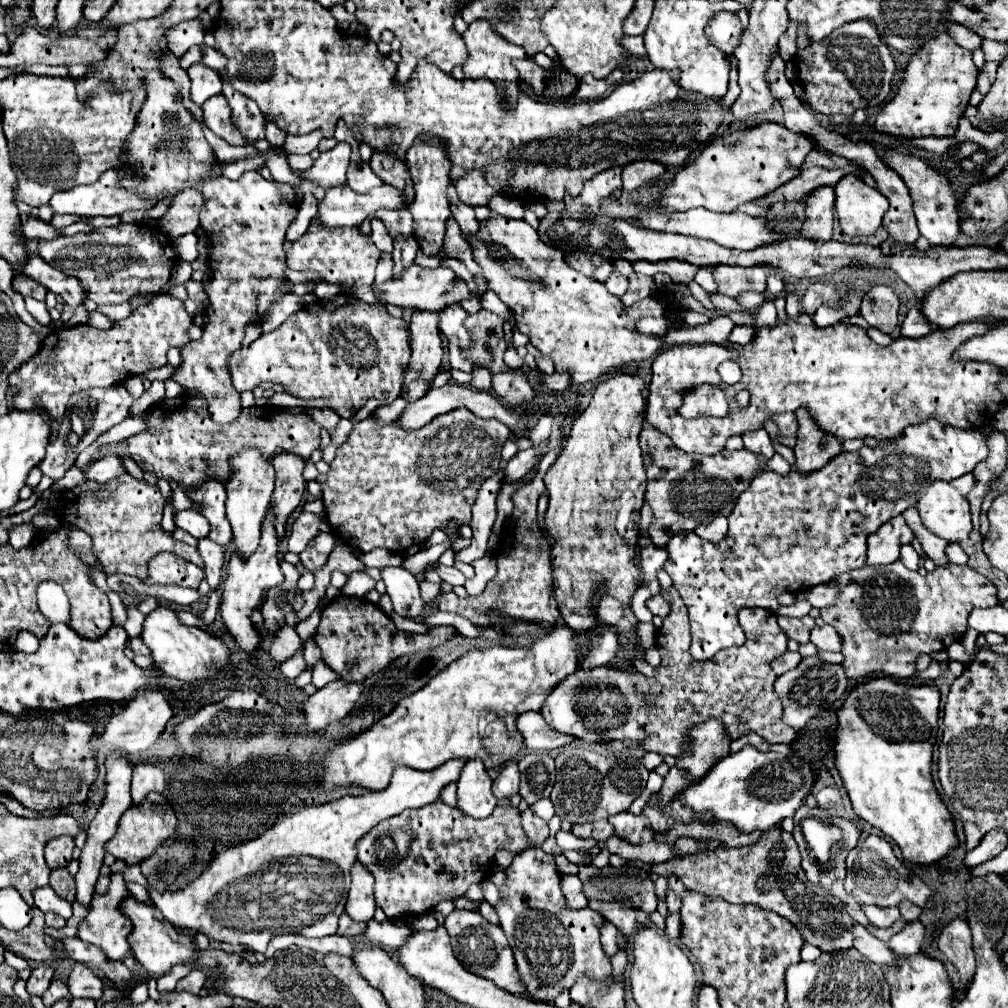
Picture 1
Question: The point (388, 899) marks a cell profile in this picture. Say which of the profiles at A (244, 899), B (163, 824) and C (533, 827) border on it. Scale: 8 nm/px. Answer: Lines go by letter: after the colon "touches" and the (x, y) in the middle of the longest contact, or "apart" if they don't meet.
A: touches (389, 817)
B: apart
C: touches (524, 830)

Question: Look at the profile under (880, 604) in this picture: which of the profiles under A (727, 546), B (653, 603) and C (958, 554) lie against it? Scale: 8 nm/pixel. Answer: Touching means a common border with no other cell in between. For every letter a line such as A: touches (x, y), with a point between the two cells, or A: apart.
A: touches (851, 570)
B: apart
C: touches (957, 564)

